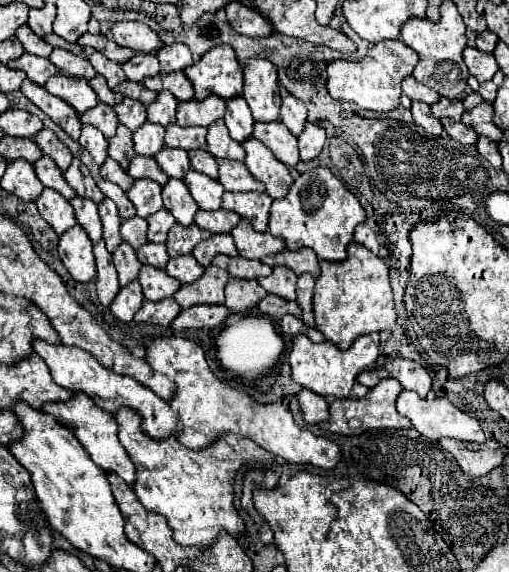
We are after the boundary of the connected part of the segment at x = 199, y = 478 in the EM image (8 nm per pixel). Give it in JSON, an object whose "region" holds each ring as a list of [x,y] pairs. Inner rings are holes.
{"region":[[[118,411],[114,417],[120,427],[120,443],[136,465],[138,479],[134,491],[148,511],[168,519],[176,543],[206,551],[216,543],[222,531],[242,541],[244,519],[234,507],[234,477],[246,463],[270,467],[274,463],[272,453],[256,447],[250,439],[240,439],[240,435],[224,435],[224,439],[218,439],[208,451],[192,451],[176,439],[170,439],[170,443],[156,443],[140,431],[140,417],[132,415],[132,411]]]}

